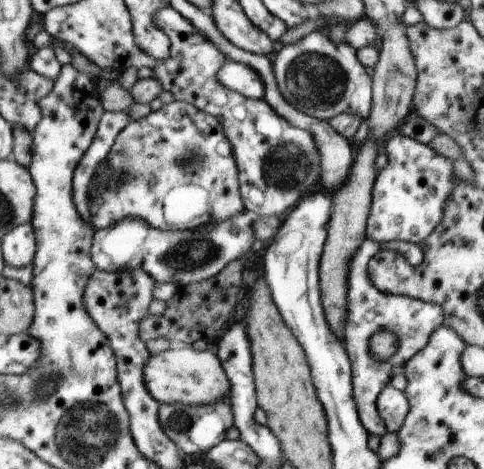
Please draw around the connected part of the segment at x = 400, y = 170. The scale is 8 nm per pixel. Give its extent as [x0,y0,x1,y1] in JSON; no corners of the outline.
[365,133,459,245]

